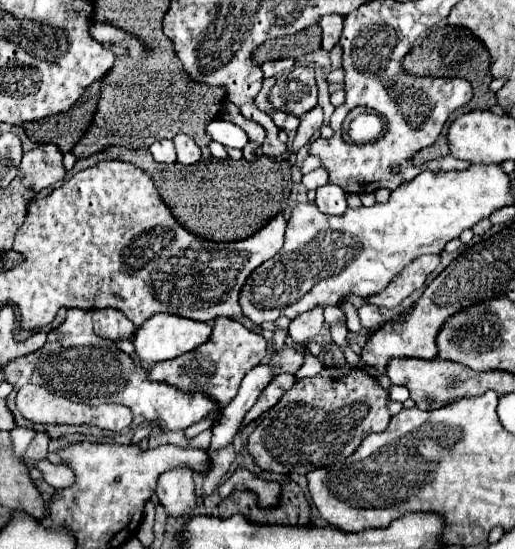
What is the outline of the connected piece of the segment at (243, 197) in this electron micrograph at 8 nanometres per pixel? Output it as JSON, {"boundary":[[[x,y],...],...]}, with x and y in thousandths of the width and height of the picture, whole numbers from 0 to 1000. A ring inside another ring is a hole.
{"boundary":[[[210,268],[198,279],[186,279],[167,290],[151,290],[144,308],[132,315],[140,322],[151,311],[163,311],[190,293],[206,290],[233,290],[245,297],[256,297],[295,319],[295,330],[303,344],[311,348],[318,370],[330,377],[338,395],[373,424],[408,435],[408,439],[466,439],[474,432],[489,432],[517,403],[536,395],[540,388],[551,388],[559,377],[559,355],[567,344],[563,326],[563,297],[532,297],[524,286],[505,286],[493,297],[482,297],[478,290],[454,293],[423,293],[412,290],[408,297],[381,297],[369,304],[357,304],[350,297],[315,301],[303,297],[287,271],[245,271],[245,268]]]}

